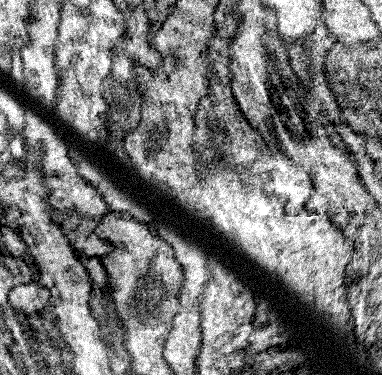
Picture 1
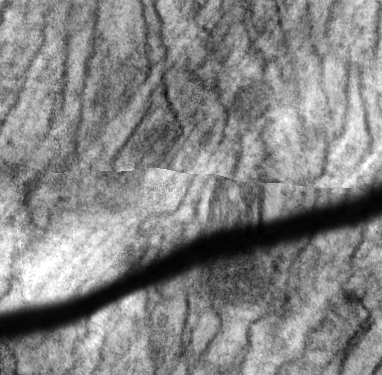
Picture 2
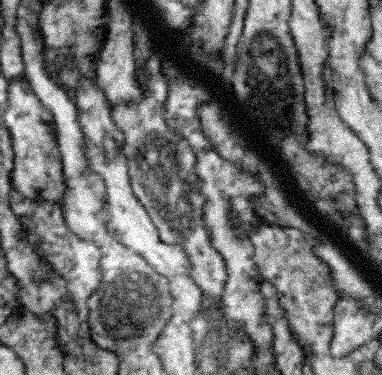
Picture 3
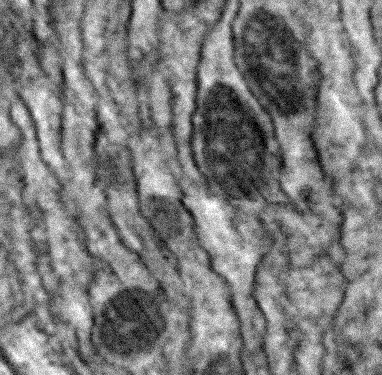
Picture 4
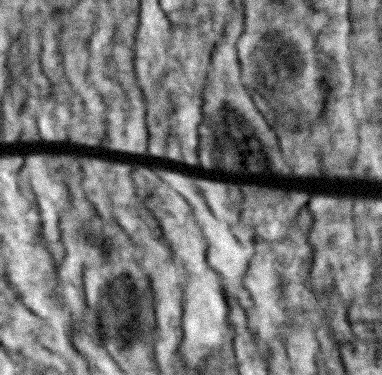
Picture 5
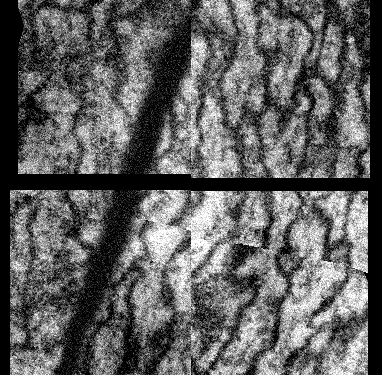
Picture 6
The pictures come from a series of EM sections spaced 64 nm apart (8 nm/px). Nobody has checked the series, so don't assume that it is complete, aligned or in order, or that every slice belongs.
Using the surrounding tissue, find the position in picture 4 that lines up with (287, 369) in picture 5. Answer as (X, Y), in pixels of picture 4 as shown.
(294, 374)

